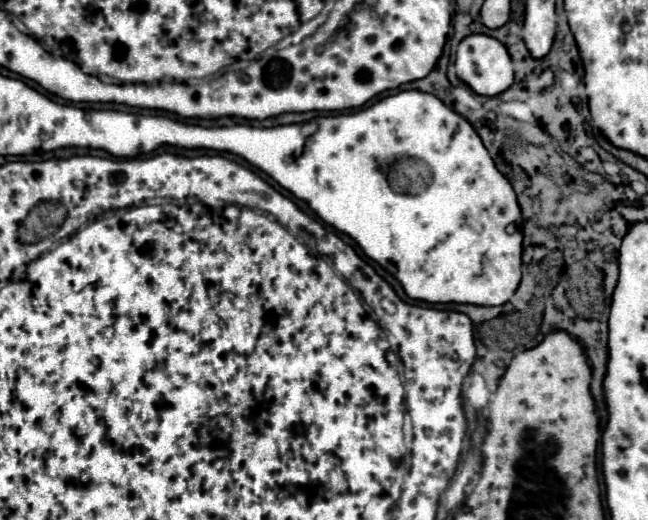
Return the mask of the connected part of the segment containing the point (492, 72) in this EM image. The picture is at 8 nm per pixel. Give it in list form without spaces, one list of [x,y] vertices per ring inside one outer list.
[[[468,35],[460,41],[456,51],[456,73],[474,93],[484,97],[496,97],[514,83],[514,65],[506,47],[488,35]]]

